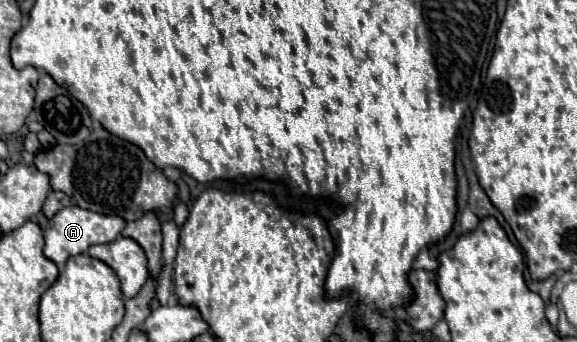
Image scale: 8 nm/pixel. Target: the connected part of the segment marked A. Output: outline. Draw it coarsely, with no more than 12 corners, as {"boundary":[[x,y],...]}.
{"boundary":[[77,205],[57,211],[43,253],[59,267],[121,235],[123,217]]}

